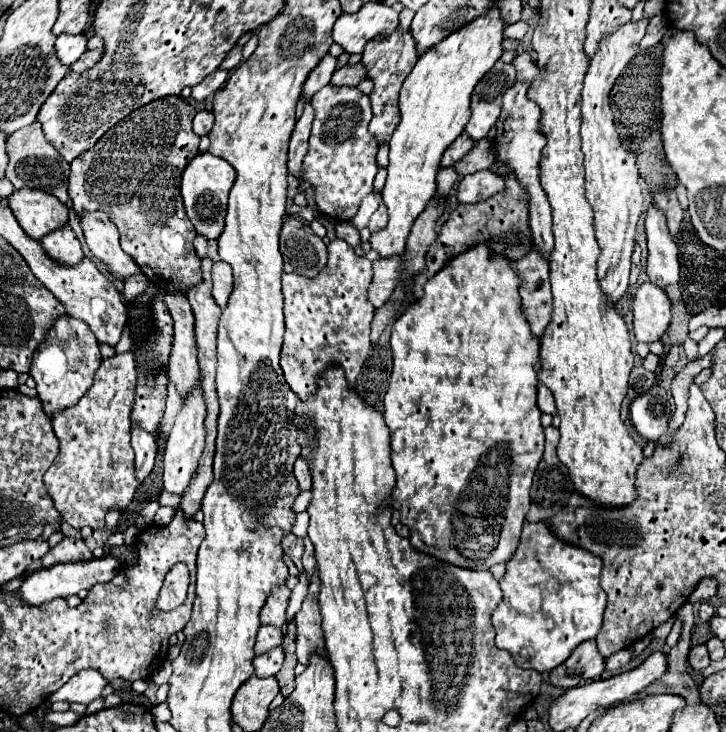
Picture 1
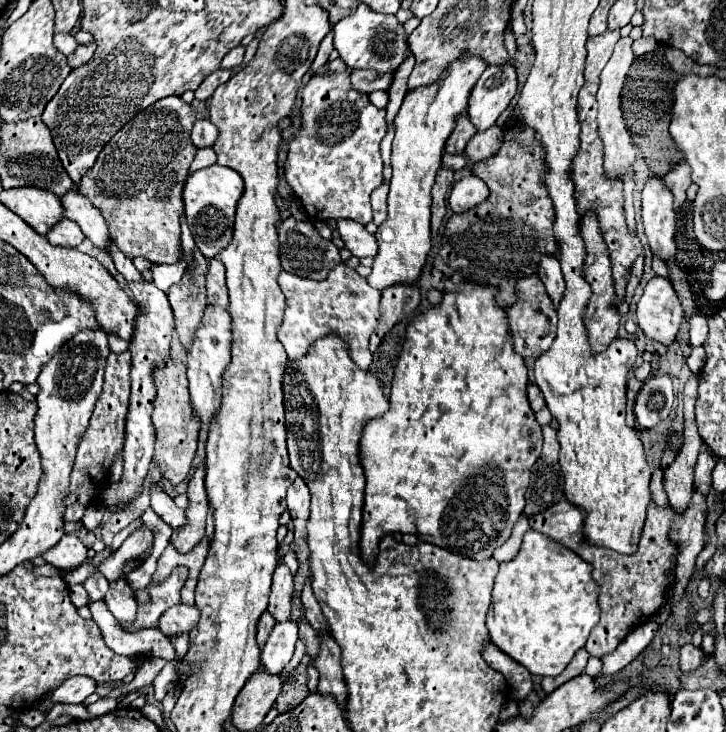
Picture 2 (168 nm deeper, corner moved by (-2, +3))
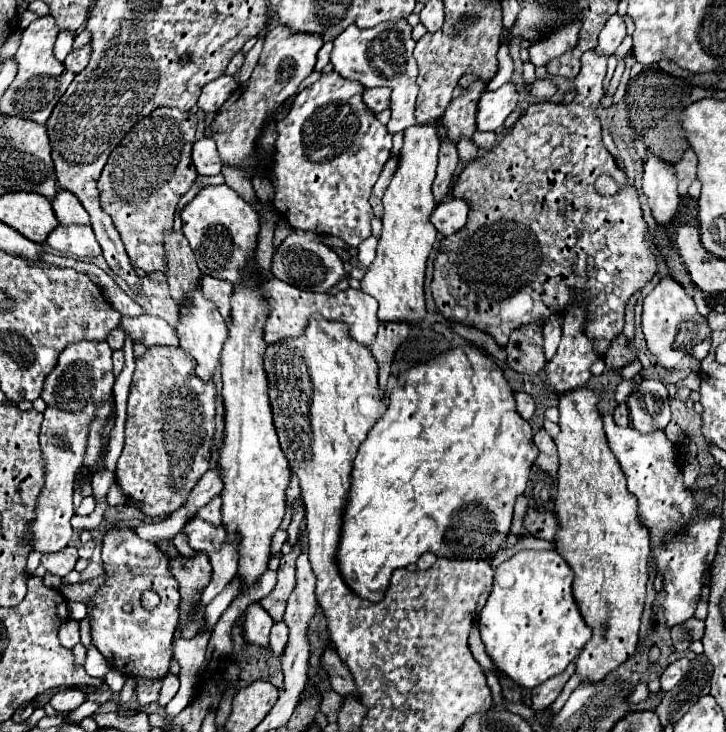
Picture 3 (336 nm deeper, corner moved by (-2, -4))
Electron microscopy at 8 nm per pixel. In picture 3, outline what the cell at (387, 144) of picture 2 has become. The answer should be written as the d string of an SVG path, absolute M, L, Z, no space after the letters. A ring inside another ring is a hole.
M404 19L384 21L370 29L360 29L358 25L350 25L334 39L334 49L330 55L334 71L362 85L392 87L392 119L386 125L390 133L404 131L406 127L416 123L414 103L418 95L418 85L416 85L418 67L416 67L416 59L412 57L414 45L416 41L412 39L412 27Z

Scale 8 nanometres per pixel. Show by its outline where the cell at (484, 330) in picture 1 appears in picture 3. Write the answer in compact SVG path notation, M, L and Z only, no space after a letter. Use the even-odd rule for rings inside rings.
M466 343L464 347L448 349L440 355L436 355L434 359L428 359L426 363L420 363L420 365L414 365L412 369L408 369L404 375L398 377L398 383L388 397L388 411L368 431L368 435L362 441L358 455L354 459L352 491L350 491L350 497L348 497L348 503L344 509L342 539L340 539L340 547L338 547L338 563L340 563L340 571L342 571L342 577L346 579L348 587L368 601L378 601L378 599L382 599L382 595L390 583L392 571L398 567L416 563L418 557L426 551L430 551L438 557L446 557L446 559L486 559L486 561L490 561L490 557L504 545L504 541L508 537L516 497L524 493L526 481L530 475L530 467L534 465L536 457L538 457L538 447L534 445L534 439L532 439L532 427L526 419L522 419L518 415L514 389L510 387L508 379L504 377L504 371L488 355L484 355L482 349Z

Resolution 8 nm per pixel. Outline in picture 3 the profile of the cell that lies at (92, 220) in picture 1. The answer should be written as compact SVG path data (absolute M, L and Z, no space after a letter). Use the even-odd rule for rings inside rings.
M60 189L58 195L52 199L52 209L60 225L88 225L90 215L82 207L82 203L66 189Z

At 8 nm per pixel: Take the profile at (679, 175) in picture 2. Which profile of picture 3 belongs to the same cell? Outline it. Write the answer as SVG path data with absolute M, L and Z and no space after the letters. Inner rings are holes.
M692 149L684 153L684 157L674 165L676 167L676 179L678 179L678 195L686 197L690 183L696 179L696 155Z

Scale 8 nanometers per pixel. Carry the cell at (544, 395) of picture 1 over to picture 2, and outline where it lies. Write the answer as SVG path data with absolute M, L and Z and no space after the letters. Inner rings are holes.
M528 384L528 402L530 402L530 408L534 412L538 412L546 402L544 402L544 396L542 392L536 388L536 384Z

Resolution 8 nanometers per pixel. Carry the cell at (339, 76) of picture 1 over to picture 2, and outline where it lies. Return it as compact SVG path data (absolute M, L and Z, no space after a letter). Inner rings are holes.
M354 70L350 78L352 86L364 94L370 94L374 90L388 90L392 84L392 74L378 74L374 70Z

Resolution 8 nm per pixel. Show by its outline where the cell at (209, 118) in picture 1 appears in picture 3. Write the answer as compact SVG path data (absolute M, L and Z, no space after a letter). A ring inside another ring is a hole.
M202 137L194 143L192 149L192 159L196 165L198 175L218 175L222 169L222 161L218 157L216 141L212 137Z

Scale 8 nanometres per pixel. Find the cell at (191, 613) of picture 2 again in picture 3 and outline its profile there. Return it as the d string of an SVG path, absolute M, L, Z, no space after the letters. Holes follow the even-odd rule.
M198 517L190 519L182 531L186 533L192 549L206 551L210 555L212 579L204 589L202 603L200 603L200 605L208 605L236 575L238 569L236 543L226 539L226 531L222 525L214 527Z

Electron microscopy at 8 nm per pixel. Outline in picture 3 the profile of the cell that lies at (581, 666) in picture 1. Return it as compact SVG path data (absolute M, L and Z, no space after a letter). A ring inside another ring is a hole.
M570 663L570 667L566 667L566 671L562 675L556 675L554 679L548 679L546 683L532 689L532 709L534 711L548 709L556 701L556 697L562 693L562 687L566 685L566 681L574 675L574 667L576 667L576 663Z

